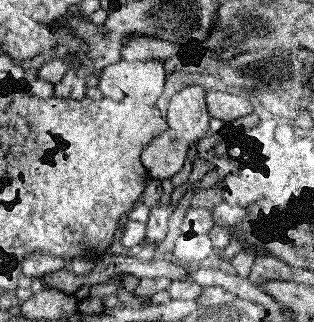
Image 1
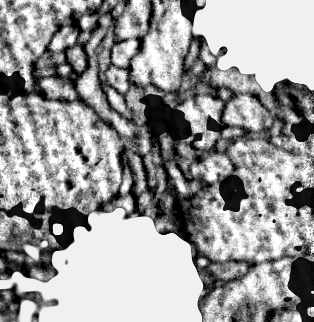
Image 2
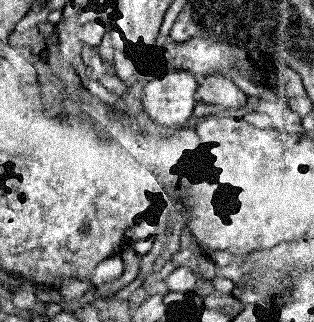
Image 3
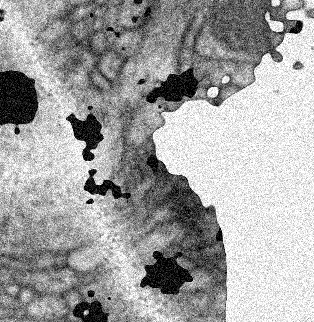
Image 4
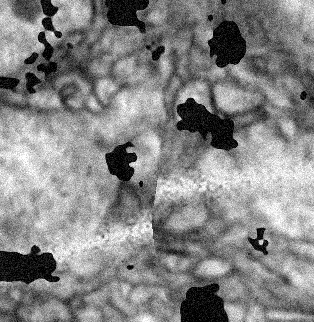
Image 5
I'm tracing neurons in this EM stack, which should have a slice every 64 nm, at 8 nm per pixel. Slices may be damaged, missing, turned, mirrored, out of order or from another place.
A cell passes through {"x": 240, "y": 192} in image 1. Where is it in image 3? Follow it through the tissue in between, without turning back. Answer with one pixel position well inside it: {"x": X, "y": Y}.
{"x": 183, "y": 144}

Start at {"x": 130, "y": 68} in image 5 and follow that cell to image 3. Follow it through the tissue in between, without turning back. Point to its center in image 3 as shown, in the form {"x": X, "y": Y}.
{"x": 91, "y": 34}

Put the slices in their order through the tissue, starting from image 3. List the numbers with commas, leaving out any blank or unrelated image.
3, 2, 4, 5, 1

